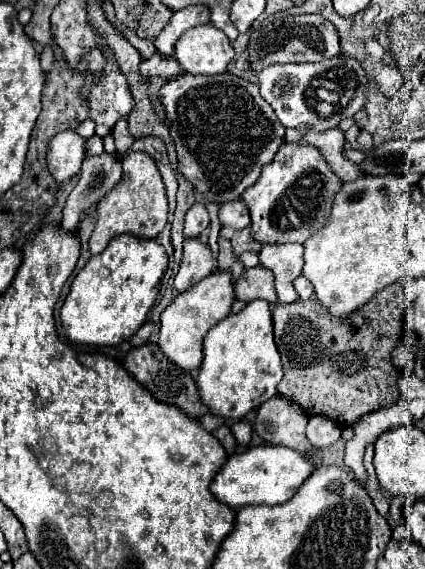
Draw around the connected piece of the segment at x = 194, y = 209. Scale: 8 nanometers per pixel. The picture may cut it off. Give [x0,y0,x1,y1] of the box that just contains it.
[185,203,209,237]

